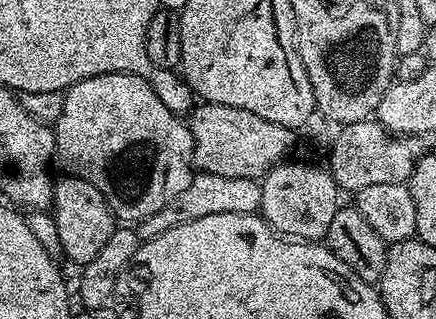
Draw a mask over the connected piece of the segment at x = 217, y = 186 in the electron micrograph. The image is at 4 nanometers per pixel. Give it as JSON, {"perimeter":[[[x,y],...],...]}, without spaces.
{"perimeter":[[[200,171],[193,174],[190,185],[170,201],[170,205],[162,205],[158,213],[150,213],[150,217],[140,220],[134,229],[142,241],[147,241],[182,225],[186,221],[198,221],[198,217],[210,217],[210,213],[250,213],[257,214],[262,201],[262,189],[255,179],[246,177],[218,177],[218,173]]]}

